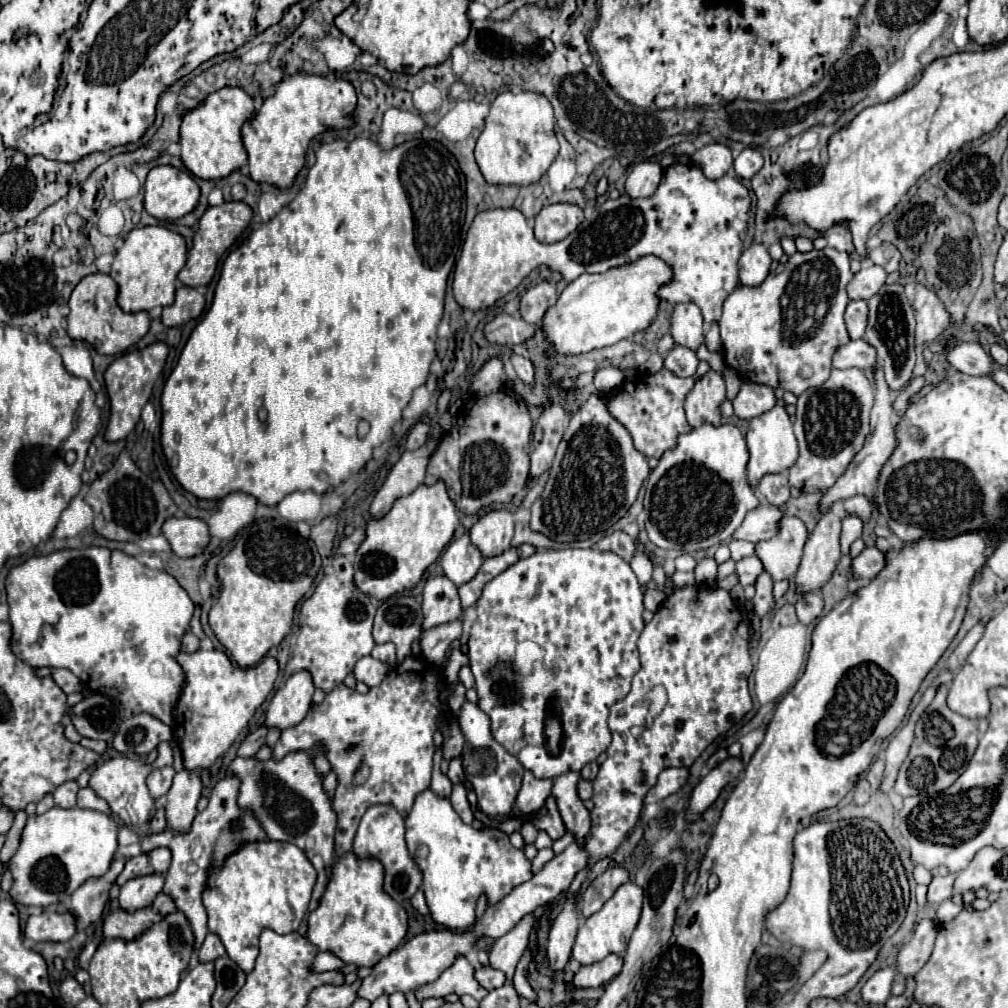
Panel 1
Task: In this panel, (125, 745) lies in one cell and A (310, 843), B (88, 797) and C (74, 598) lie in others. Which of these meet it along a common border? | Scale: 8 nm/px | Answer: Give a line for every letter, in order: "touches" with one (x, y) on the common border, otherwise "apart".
A: apart
B: apart
C: touches (152, 715)

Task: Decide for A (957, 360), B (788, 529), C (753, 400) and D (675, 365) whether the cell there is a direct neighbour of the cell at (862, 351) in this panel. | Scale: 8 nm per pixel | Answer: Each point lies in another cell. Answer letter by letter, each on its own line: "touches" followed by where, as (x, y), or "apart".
A: apart
B: apart
C: apart
D: apart

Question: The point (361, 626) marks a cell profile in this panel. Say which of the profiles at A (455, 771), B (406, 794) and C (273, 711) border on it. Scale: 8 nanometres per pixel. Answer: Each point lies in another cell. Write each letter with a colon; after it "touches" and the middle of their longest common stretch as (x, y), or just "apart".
A: apart
B: touches (334, 687)
C: touches (310, 675)

